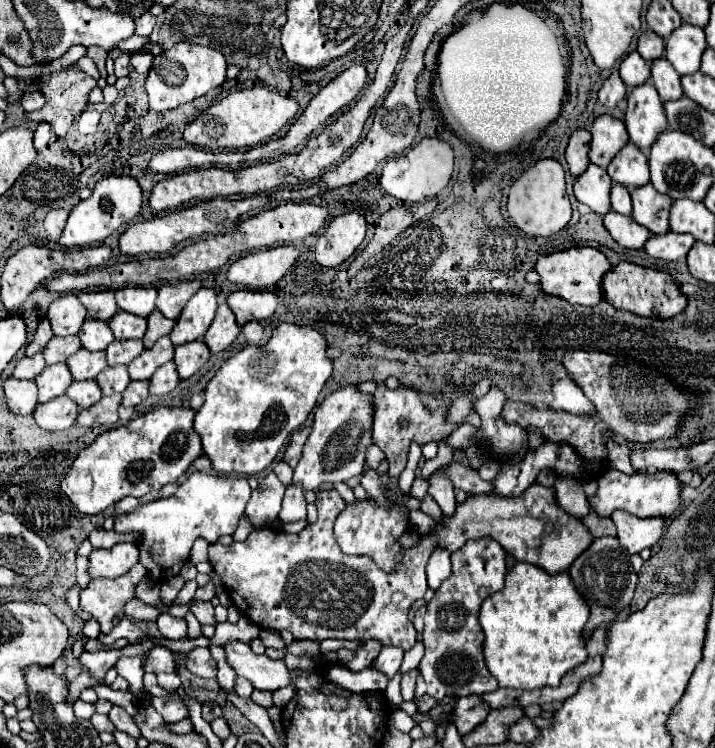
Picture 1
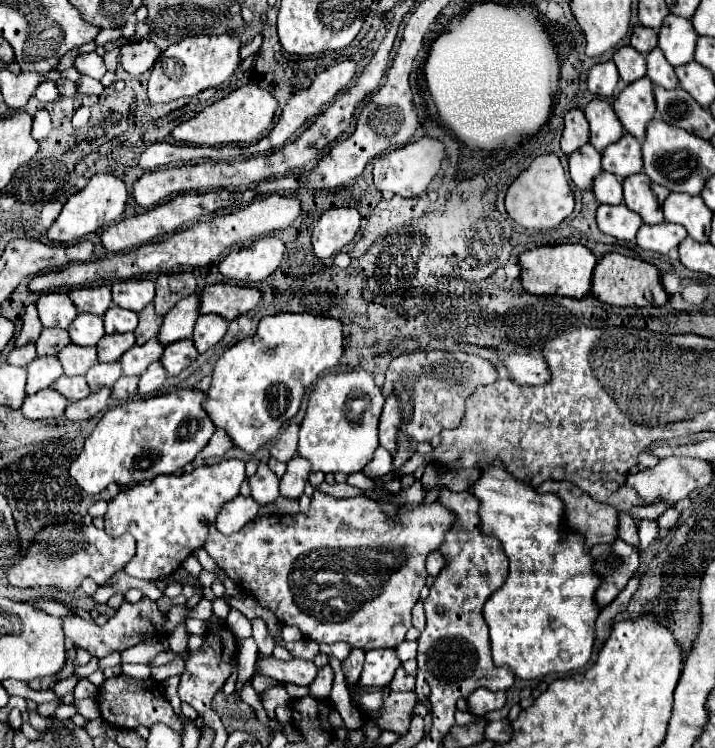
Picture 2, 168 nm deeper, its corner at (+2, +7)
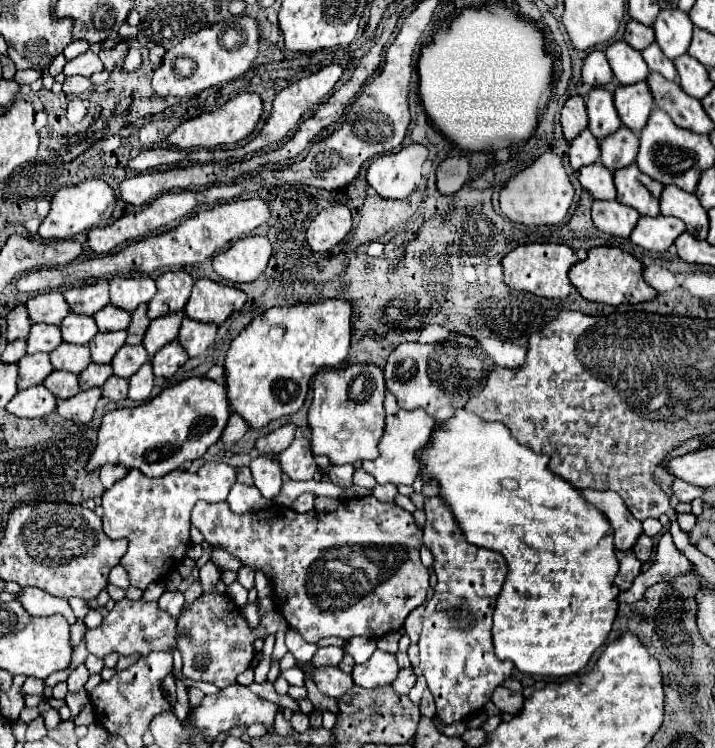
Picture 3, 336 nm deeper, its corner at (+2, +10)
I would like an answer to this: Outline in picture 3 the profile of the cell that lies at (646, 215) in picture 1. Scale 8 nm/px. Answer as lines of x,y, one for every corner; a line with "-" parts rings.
631,164
615,174
617,202
635,208
641,216
659,216
659,198
663,184
645,176
637,170
637,164

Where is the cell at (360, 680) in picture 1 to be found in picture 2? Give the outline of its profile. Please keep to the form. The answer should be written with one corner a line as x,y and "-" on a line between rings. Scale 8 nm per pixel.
331,667
319,669
317,679
309,685
309,695
319,699
319,701
327,701
329,691
331,691
331,683
333,683
333,671
331,671

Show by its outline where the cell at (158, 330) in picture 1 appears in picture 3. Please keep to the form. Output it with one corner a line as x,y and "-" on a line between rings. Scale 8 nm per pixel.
147,304
139,306
133,314
131,314
131,324
127,328
127,344
141,344
143,336
149,328
149,316
147,316

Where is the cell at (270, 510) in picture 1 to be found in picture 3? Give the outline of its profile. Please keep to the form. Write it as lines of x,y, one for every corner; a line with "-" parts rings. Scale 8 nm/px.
257,456
251,460
249,468
253,472
253,480
259,492
267,500
273,500
281,490
281,466
267,456

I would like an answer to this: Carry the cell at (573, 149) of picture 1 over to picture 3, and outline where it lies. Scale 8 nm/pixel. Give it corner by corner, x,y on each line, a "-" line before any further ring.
571,96
563,110
561,110
561,126
567,142
573,142
573,138
587,128
587,112
585,112
585,100
581,96

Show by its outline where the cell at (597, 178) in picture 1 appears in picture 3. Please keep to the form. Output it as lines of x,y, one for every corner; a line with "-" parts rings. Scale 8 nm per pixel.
583,130
571,142
571,148
569,148
569,164
571,164
573,170
581,170
583,166
595,164
599,156
601,156
599,140
595,140
589,130

